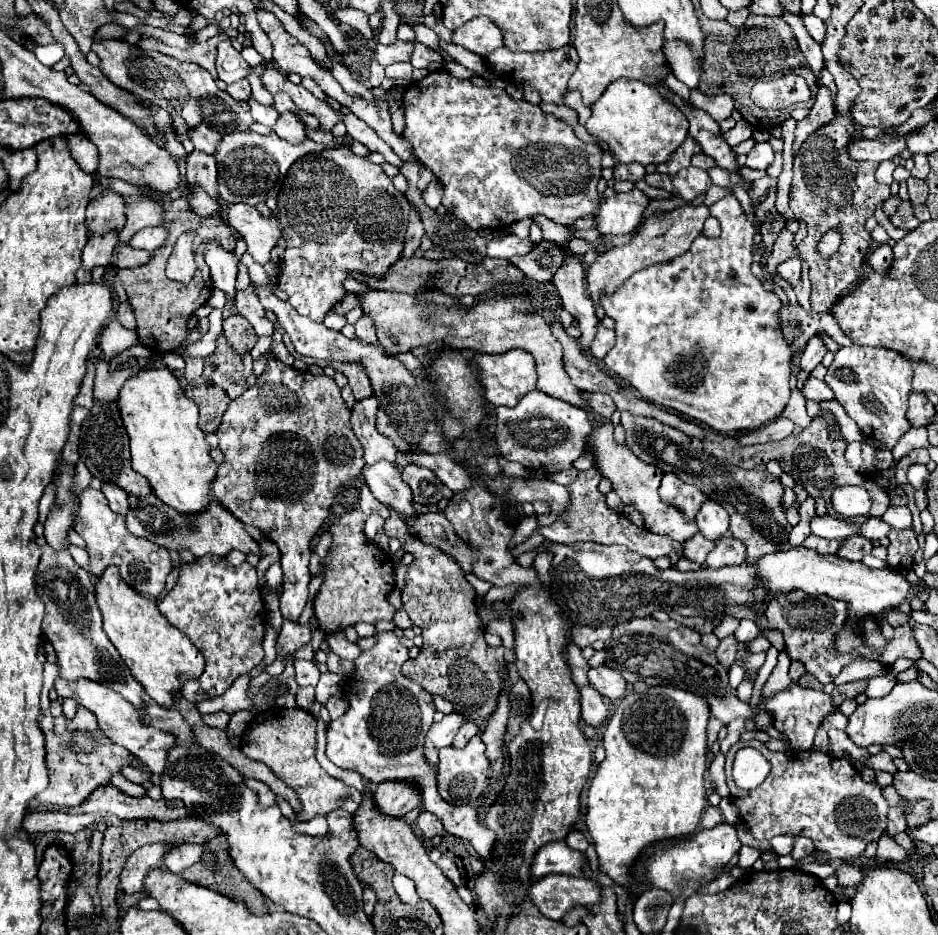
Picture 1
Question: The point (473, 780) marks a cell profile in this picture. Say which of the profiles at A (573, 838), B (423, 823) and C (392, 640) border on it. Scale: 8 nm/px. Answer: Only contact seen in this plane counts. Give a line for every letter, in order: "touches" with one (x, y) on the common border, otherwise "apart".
A: apart
B: apart
C: touches (445, 799)

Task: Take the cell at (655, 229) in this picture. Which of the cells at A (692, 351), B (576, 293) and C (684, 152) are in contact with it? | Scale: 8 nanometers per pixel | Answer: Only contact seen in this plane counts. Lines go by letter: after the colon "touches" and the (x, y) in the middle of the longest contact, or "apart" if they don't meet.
A: touches (648, 267)
B: touches (586, 288)
C: apart

